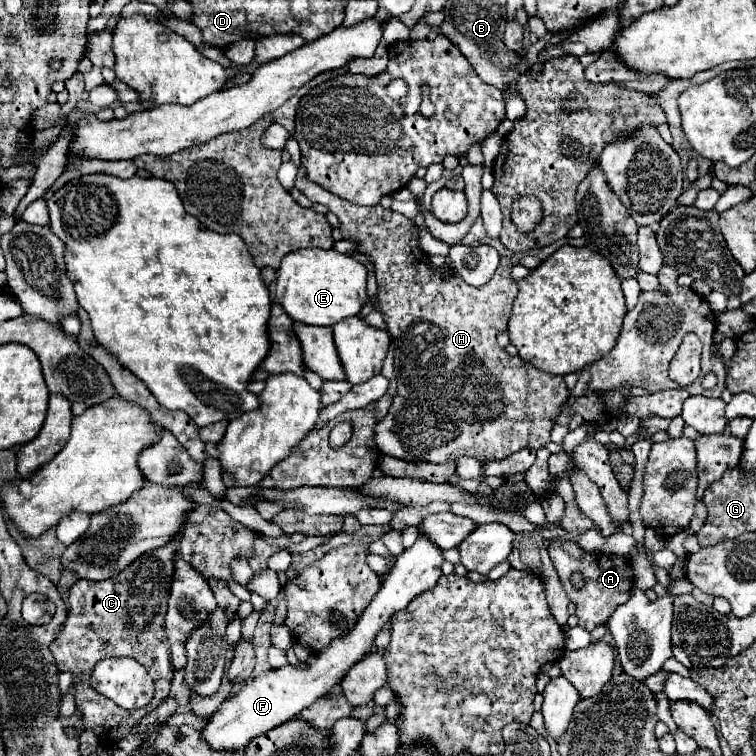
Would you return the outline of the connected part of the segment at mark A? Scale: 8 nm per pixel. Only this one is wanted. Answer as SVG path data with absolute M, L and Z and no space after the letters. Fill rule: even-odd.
M552 542L548 546L548 554L550 554L550 560L554 562L554 568L558 572L558 578L562 582L568 598L578 606L576 616L580 618L580 626L584 630L592 632L596 626L604 624L610 618L610 614L630 598L632 586L634 586L634 576L632 576L632 564L628 558L616 556L616 554L588 554L588 552L584 552L582 558L572 558L564 552L560 542ZM572 572L582 572L586 576L584 588L578 590L570 584L568 576Z

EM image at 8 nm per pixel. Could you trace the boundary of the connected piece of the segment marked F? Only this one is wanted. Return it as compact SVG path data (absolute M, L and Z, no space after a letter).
M420 536L416 544L408 550L404 550L396 562L394 568L388 572L388 576L382 582L380 592L370 602L370 606L360 614L358 622L354 624L354 630L348 630L342 638L334 638L330 646L318 654L310 654L306 662L300 662L298 666L286 664L282 668L270 670L266 674L256 676L250 684L246 684L238 694L222 702L222 706L208 718L208 724L204 730L200 730L200 736L212 750L240 750L244 748L252 738L284 724L286 720L292 720L298 716L304 708L314 704L316 700L324 698L332 686L336 686L348 670L358 664L374 646L376 634L384 628L390 628L390 620L394 612L404 610L416 596L420 596L426 590L432 590L440 578L440 566L442 566L442 550L436 548L428 538Z

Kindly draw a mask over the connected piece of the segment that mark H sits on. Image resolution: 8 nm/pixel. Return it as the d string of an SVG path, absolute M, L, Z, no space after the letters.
M300 164L298 166L298 178L296 178L296 188L310 200L310 202L320 202L320 204L326 204L338 218L340 218L340 232L344 238L352 240L358 244L360 252L364 252L368 258L372 258L374 262L374 268L376 268L376 276L378 276L378 300L376 300L376 308L384 314L384 320L386 320L386 326L388 326L388 332L394 340L394 368L396 368L396 380L398 380L398 388L396 388L396 396L392 400L392 406L388 410L388 414L376 424L376 446L386 454L386 456L394 456L394 458L400 458L400 460L406 460L406 462L434 462L434 464L444 464L444 462L452 462L460 456L472 456L472 458L478 458L478 460L502 460L502 458L508 458L510 454L526 448L526 446L532 446L532 450L538 450L542 448L546 442L550 442L550 430L554 426L552 422L552 416L558 416L558 408L560 404L568 398L568 388L564 384L564 378L562 376L550 376L538 368L534 368L532 364L526 364L522 358L512 358L504 352L504 348L500 348L496 344L496 334L500 330L506 330L506 324L508 324L508 318L510 318L510 312L512 312L512 302L518 294L518 284L510 280L510 270L512 270L512 260L508 256L502 258L498 270L494 272L494 276L488 280L488 284L480 286L480 288L474 288L474 286L468 286L454 270L446 270L444 266L438 268L438 270L432 270L430 266L430 258L428 254L424 254L418 244L416 244L416 224L408 218L404 218L402 214L398 212L392 212L392 210L384 210L380 204L378 206L358 206L358 204L352 204L352 202L346 202L342 198L338 198L336 194L324 190L322 186L318 186L316 182L310 182L306 178L306 170L304 166Z

